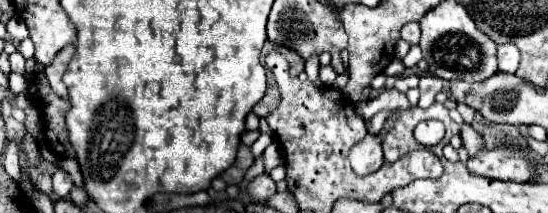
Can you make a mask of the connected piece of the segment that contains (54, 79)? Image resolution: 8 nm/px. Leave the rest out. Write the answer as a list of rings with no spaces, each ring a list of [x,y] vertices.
[[[71,44],[71,46],[63,48],[63,50],[55,56],[55,60],[53,60],[51,66],[45,68],[45,76],[47,76],[49,84],[51,84],[51,90],[53,90],[55,94],[63,96],[63,98],[67,98],[67,86],[63,84],[63,74],[65,74],[65,70],[67,70],[67,64],[71,62],[73,54],[75,54],[75,46]]]

